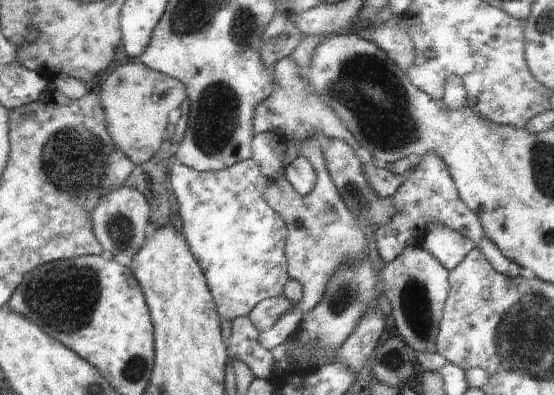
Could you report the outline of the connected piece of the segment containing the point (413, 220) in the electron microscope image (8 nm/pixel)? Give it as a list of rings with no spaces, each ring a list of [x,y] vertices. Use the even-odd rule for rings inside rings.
[[[427,151],[423,156],[419,165],[411,172],[411,175],[401,183],[397,192],[391,197],[393,206],[395,207],[395,215],[391,217],[391,221],[383,227],[379,227],[373,235],[373,244],[377,246],[377,251],[379,257],[385,264],[394,261],[406,248],[422,246],[426,235],[428,234],[431,225],[441,225],[441,227],[447,227],[453,231],[464,232],[466,237],[469,237],[473,243],[475,243],[474,248],[479,249],[481,254],[487,259],[487,262],[491,265],[492,269],[495,269],[497,273],[501,273],[506,277],[515,278],[524,273],[519,265],[516,265],[513,261],[510,261],[499,251],[499,247],[493,245],[491,239],[485,237],[483,229],[481,229],[481,224],[474,212],[471,212],[465,203],[459,198],[456,189],[456,183],[453,182],[450,172],[448,171],[445,161],[441,159],[435,151]]]

